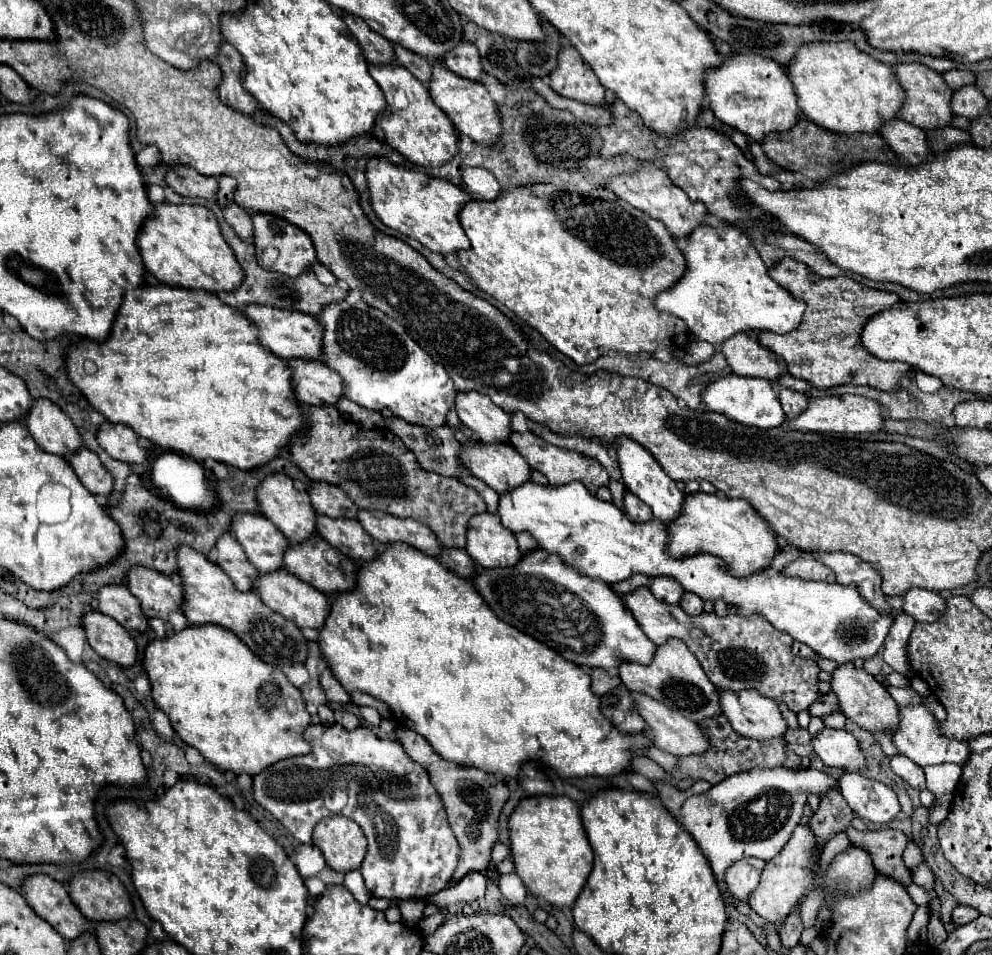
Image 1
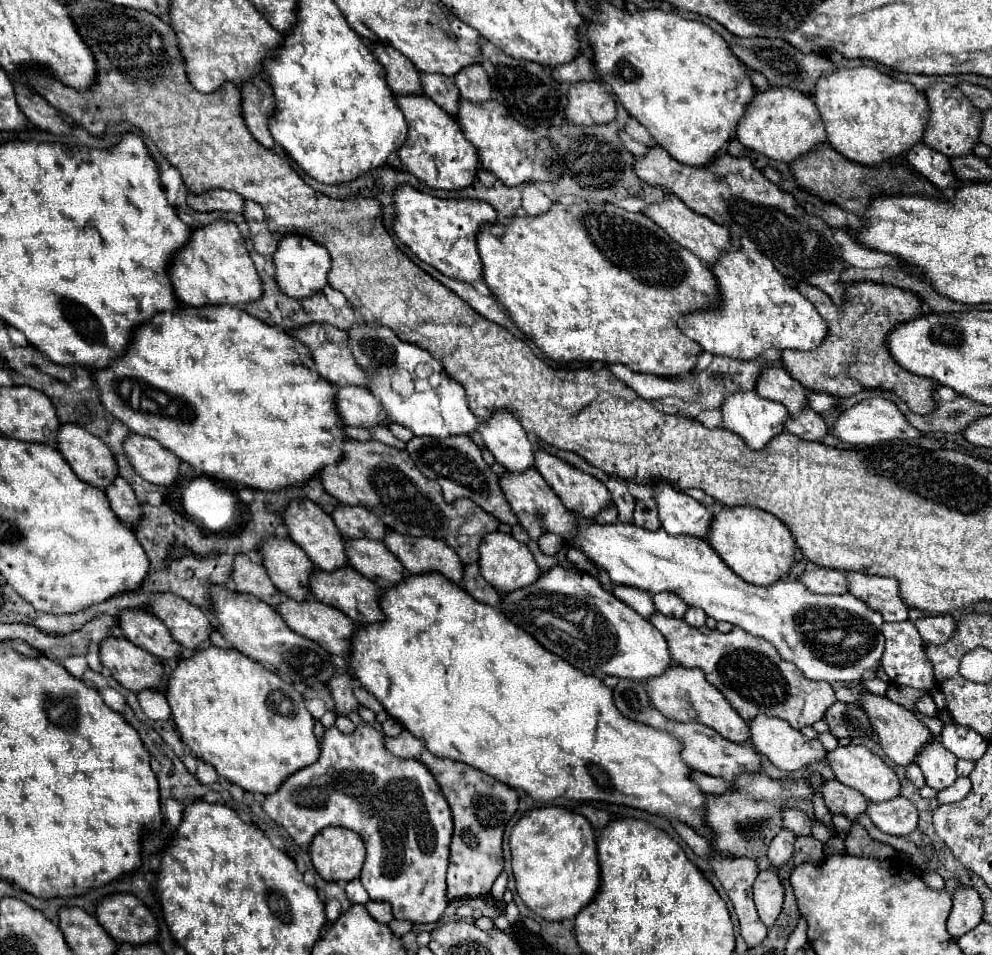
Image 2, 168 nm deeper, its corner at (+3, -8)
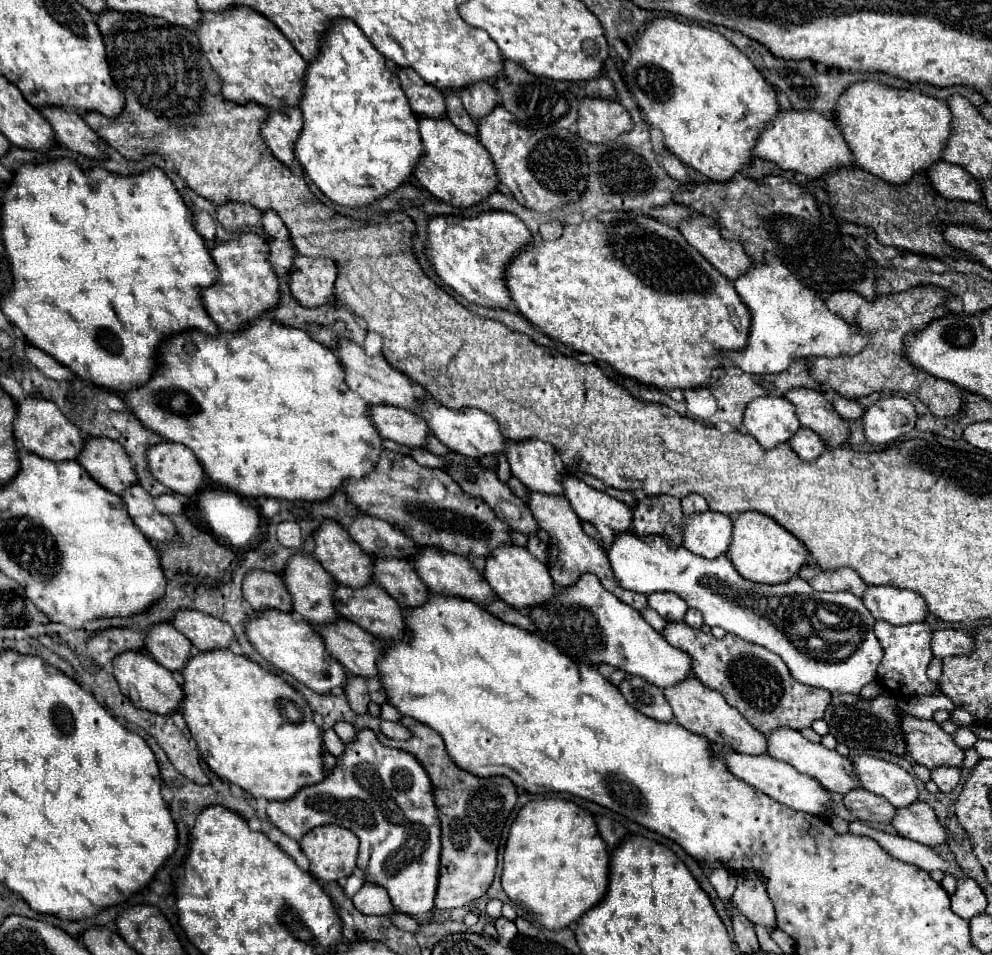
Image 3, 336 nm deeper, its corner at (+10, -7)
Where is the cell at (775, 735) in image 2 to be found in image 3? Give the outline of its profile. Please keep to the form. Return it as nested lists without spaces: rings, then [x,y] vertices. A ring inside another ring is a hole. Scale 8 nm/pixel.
[[[776,728],[776,732],[768,734],[768,756],[794,766],[798,772],[802,772],[806,776],[814,776],[830,792],[844,794],[856,786],[860,786],[860,782],[856,780],[856,776],[852,772],[852,764],[848,758],[840,756],[836,750],[828,750],[822,744],[808,742],[798,730],[792,730],[792,728]]]

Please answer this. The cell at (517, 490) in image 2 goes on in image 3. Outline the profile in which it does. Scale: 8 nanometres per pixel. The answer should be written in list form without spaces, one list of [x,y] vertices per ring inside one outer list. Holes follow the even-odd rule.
[[[528,490],[526,506],[530,508],[534,520],[538,522],[538,528],[542,528],[550,534],[550,562],[548,562],[548,568],[550,568],[550,576],[552,576],[552,580],[558,588],[574,584],[584,572],[592,572],[594,576],[598,576],[600,584],[610,594],[614,594],[618,600],[622,600],[624,604],[632,606],[634,610],[646,608],[646,596],[640,596],[638,592],[632,592],[632,590],[624,590],[624,588],[620,588],[620,584],[616,584],[616,580],[612,580],[612,570],[610,570],[608,558],[604,556],[602,544],[598,544],[594,538],[590,538],[582,530],[580,518],[574,514],[572,506],[568,504],[568,500],[564,496],[540,494],[540,492]]]

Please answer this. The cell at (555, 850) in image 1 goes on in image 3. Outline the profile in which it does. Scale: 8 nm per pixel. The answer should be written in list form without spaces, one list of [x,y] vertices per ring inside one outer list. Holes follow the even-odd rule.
[[[540,798],[530,800],[516,816],[510,826],[504,852],[504,872],[502,888],[512,902],[530,910],[534,918],[548,930],[566,928],[570,922],[578,920],[588,908],[596,906],[608,886],[608,846],[598,834],[592,814],[582,810],[570,800],[562,798]]]

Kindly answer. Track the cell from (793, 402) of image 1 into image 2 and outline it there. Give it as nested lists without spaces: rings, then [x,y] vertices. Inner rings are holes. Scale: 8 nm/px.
[[[805,409],[799,417],[791,417],[785,427],[791,435],[797,435],[805,441],[821,441],[829,429],[813,409]]]

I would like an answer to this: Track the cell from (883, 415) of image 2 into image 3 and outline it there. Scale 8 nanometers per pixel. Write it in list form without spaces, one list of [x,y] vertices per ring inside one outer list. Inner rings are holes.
[[[884,398],[874,402],[862,414],[864,438],[868,444],[888,444],[914,428],[916,410],[904,398]]]

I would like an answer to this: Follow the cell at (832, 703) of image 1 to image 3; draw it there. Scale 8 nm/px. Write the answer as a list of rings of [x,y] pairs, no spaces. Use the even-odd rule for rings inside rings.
[[[832,694],[832,702],[826,708],[824,720],[828,722],[830,734],[836,738],[836,742],[846,744],[848,748],[876,748],[898,756],[906,754],[906,744],[898,726],[898,708],[894,698],[876,696],[874,700],[866,700],[854,694]]]

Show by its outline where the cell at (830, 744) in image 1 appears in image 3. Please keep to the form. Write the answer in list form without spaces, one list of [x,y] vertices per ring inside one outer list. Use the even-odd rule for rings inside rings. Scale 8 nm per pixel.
[[[866,754],[854,756],[852,766],[862,788],[886,798],[892,806],[904,808],[918,800],[914,776],[910,776],[904,768]]]

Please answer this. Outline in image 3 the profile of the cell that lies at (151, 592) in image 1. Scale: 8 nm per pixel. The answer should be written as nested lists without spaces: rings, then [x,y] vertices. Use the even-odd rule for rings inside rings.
[[[180,608],[170,624],[182,632],[196,650],[204,652],[204,650],[214,650],[214,648],[226,648],[228,642],[234,640],[232,628],[230,624],[198,612],[198,610],[190,610],[190,608]]]

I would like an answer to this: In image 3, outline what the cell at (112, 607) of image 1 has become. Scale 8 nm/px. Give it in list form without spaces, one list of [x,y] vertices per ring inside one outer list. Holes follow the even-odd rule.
[[[158,622],[148,630],[144,650],[164,668],[182,670],[190,658],[192,644],[170,622]]]

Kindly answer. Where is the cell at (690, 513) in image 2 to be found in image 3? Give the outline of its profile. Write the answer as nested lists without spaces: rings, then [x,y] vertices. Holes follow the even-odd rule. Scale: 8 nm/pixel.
[[[712,510],[682,516],[680,536],[686,550],[704,558],[716,558],[728,550],[732,536],[732,518]]]

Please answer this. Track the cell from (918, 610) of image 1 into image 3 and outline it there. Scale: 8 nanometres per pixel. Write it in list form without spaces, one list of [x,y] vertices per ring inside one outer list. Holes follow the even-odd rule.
[[[932,630],[932,652],[936,658],[968,654],[972,648],[972,634],[964,630]]]

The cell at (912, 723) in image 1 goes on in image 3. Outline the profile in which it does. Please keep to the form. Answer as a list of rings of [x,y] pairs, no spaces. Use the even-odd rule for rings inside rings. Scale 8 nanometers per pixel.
[[[940,766],[932,770],[932,780],[936,782],[936,786],[942,792],[950,792],[958,786],[960,780],[960,770],[958,768],[950,768],[950,766]]]

